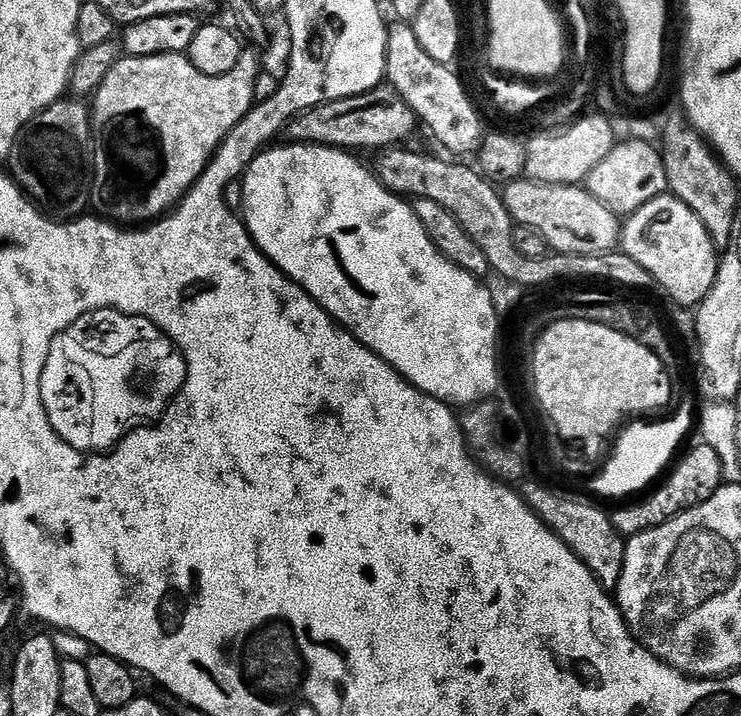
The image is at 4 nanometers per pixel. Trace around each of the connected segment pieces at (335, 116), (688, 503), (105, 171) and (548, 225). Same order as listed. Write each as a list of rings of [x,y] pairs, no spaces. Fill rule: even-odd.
[[[381,86],[354,98],[319,104],[288,123],[286,136],[297,144],[323,144],[325,148],[387,150],[403,145],[418,129],[416,115],[391,86]]]
[[[700,442],[697,445],[697,448],[690,449],[684,457],[681,455],[675,461],[674,467],[667,473],[668,481],[666,476],[659,485],[661,488],[653,496],[645,495],[643,497],[645,500],[641,504],[632,504],[629,508],[620,508],[617,512],[611,513],[612,524],[620,531],[621,536],[631,538],[646,530],[654,530],[686,510],[697,508],[722,487],[725,479],[722,474],[722,462],[718,462],[718,454],[714,454],[714,450],[710,450],[710,446],[706,443]]]
[[[248,50],[241,51],[238,62],[226,74],[221,76],[207,76],[198,66],[194,66],[187,55],[175,52],[174,54],[161,54],[161,56],[130,56],[125,55],[113,68],[110,74],[100,83],[94,95],[90,100],[91,123],[94,130],[108,140],[108,148],[116,152],[112,156],[112,164],[132,164],[132,168],[100,168],[100,209],[107,219],[113,222],[119,222],[124,226],[144,226],[149,222],[155,222],[165,214],[171,213],[176,205],[184,199],[186,193],[190,191],[196,179],[204,172],[204,167],[212,160],[216,154],[216,148],[227,138],[230,130],[242,122],[244,115],[252,109],[253,104],[257,103],[256,96],[256,79],[260,76],[260,60],[254,53]]]
[[[521,178],[503,185],[502,199],[509,217],[519,227],[538,233],[553,253],[589,256],[611,252],[621,243],[621,217],[602,206],[602,202],[588,193],[587,187],[539,184],[536,180]]]

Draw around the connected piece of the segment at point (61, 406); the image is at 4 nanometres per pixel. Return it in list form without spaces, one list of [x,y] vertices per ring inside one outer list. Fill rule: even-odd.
[[[96,308],[88,314],[88,320],[80,320],[68,336],[60,334],[56,340],[56,348],[52,348],[52,360],[48,360],[48,372],[44,372],[44,404],[48,404],[48,412],[52,412],[52,424],[60,428],[60,436],[64,440],[72,440],[76,448],[104,448],[104,444],[112,444],[132,420],[140,420],[140,416],[156,416],[160,408],[164,408],[164,400],[168,400],[176,390],[176,384],[184,379],[184,364],[180,357],[172,356],[162,364],[156,364],[152,372],[138,372],[138,362],[130,358],[122,358],[122,346],[118,346],[118,316],[116,312],[103,312]]]

